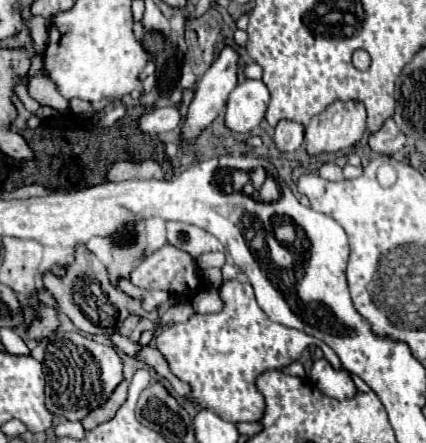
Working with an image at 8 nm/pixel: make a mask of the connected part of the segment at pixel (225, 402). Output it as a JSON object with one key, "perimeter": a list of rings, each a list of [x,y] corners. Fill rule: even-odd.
{"perimeter":[[[229,280],[221,286],[225,308],[219,314],[195,314],[185,324],[171,324],[157,334],[157,348],[167,358],[171,372],[193,390],[197,408],[207,408],[227,422],[257,422],[265,402],[255,388],[255,378],[269,370],[295,362],[313,344],[313,336],[273,322],[255,302],[253,286]]]}

